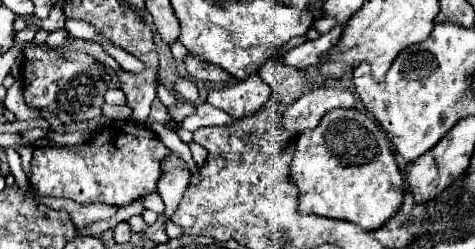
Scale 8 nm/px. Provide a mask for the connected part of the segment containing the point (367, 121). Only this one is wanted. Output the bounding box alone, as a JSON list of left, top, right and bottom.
[290,109,404,231]

